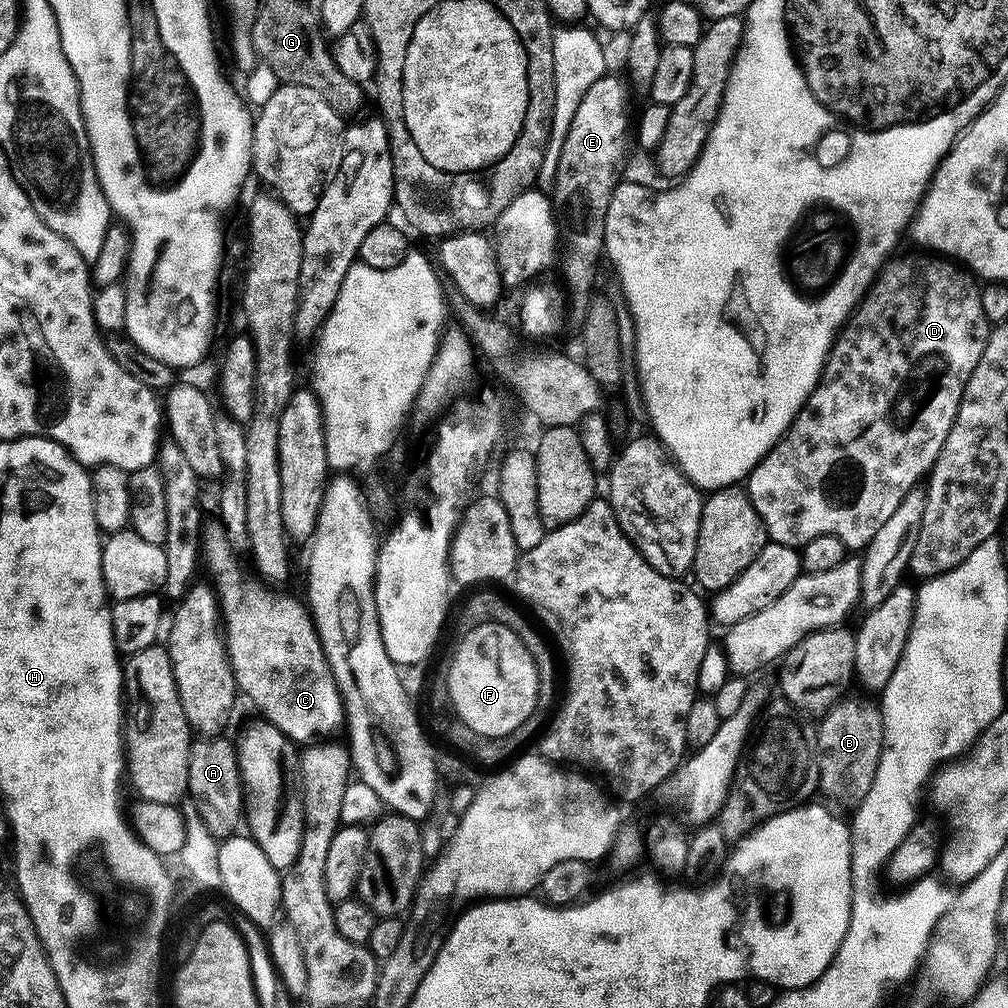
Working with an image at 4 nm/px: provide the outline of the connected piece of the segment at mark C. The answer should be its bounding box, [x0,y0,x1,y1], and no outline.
[226,596,346,746]

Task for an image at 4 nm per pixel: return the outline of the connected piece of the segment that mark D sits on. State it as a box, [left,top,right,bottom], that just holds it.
[746,254,990,550]

